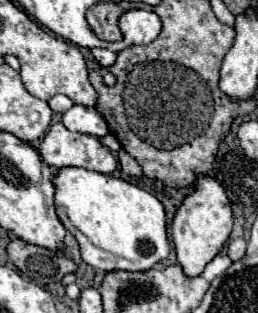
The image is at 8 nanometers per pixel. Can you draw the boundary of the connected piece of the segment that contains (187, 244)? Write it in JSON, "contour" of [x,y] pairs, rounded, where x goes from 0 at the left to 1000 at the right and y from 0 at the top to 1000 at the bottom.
{"contour":[[[771,569],[756,613],[740,613],[709,652],[686,665],[686,684],[671,696],[671,773],[686,805],[686,837],[709,856],[709,875],[733,888],[756,888],[787,875],[795,850],[864,799],[864,786],[888,767],[888,748],[903,735],[903,677],[888,633],[872,626],[872,607],[857,588],[826,569]]]}

